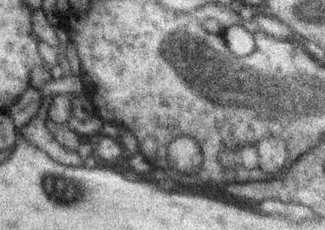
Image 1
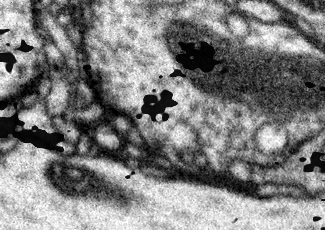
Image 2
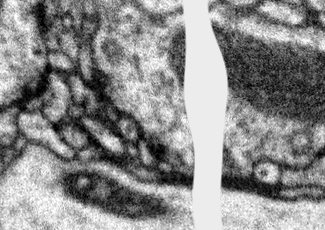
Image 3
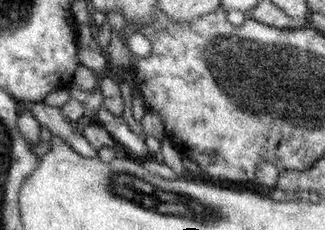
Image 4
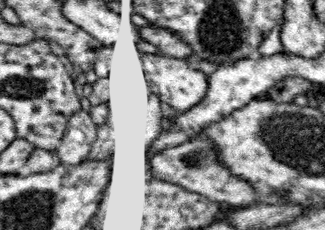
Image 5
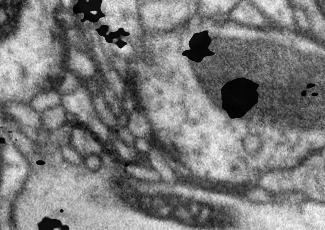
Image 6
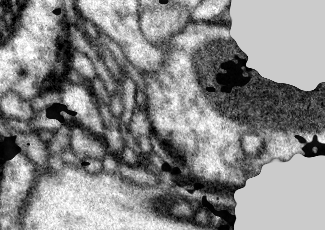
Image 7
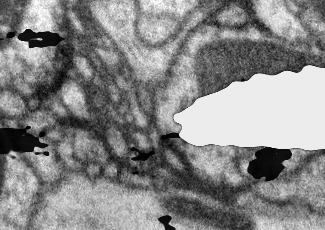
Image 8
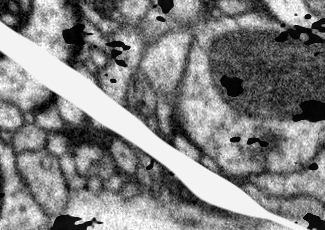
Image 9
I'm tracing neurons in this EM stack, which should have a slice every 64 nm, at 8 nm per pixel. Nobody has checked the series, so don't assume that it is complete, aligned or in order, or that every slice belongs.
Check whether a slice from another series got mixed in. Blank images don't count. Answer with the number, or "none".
5

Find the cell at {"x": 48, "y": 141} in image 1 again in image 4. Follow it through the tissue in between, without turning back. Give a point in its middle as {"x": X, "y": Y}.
{"x": 50, "y": 117}

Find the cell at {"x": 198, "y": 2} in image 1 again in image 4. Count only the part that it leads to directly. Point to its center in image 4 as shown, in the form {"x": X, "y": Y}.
{"x": 183, "y": 6}

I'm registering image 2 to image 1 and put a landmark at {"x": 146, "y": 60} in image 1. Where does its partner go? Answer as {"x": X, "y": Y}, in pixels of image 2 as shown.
{"x": 146, "y": 47}

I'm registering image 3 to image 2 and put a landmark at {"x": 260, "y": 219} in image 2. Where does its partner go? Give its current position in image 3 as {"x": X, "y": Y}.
{"x": 288, "y": 221}

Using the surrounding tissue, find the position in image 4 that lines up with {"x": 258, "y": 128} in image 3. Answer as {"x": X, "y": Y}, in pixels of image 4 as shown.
{"x": 256, "y": 130}

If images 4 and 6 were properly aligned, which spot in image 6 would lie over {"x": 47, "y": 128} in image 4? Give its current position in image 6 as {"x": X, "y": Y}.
{"x": 33, "y": 132}

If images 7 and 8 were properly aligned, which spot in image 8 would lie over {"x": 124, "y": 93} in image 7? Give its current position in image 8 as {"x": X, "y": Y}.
{"x": 124, "y": 93}

